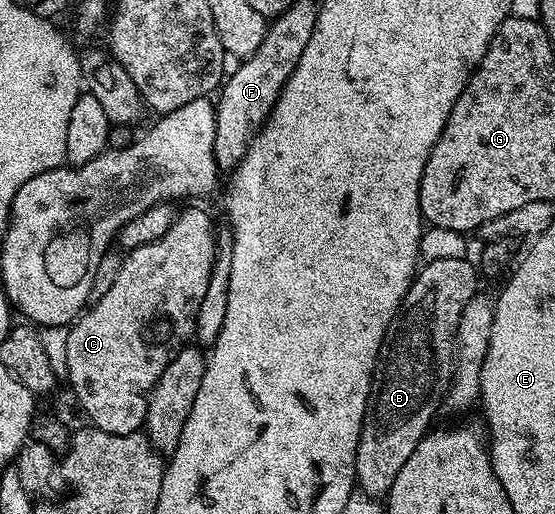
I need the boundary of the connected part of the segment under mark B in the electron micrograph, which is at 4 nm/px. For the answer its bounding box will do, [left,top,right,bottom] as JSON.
[353,257,479,498]

